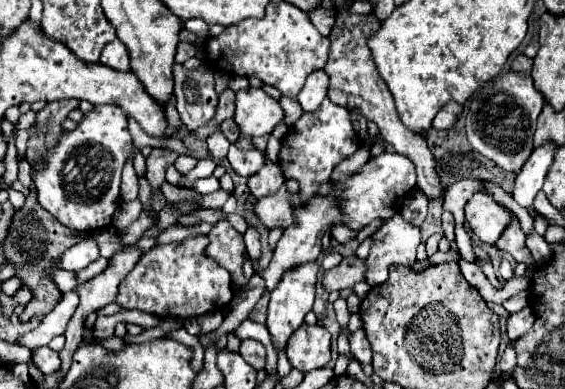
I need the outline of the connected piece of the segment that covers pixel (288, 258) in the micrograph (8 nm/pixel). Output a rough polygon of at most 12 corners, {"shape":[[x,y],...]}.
{"shape":[[333,197],[299,207],[261,273],[269,293],[285,271],[319,259],[341,221]]}

